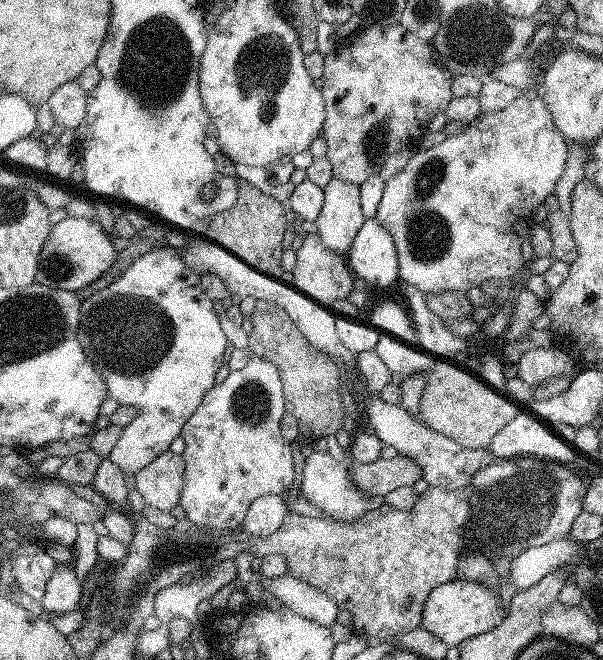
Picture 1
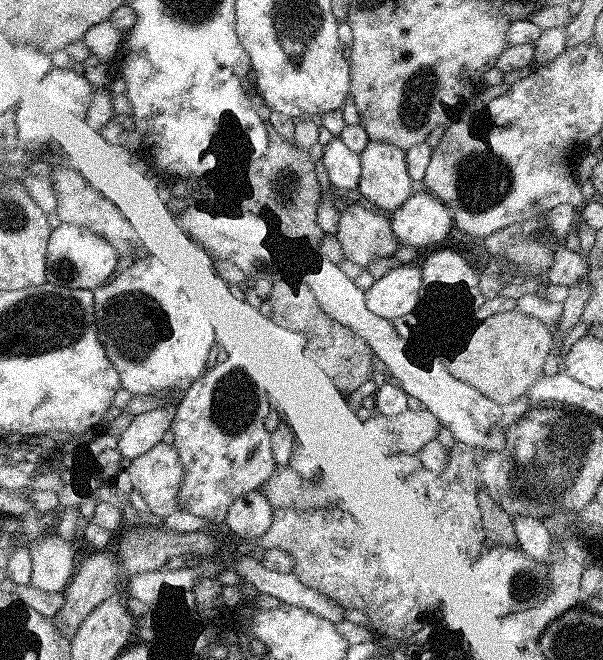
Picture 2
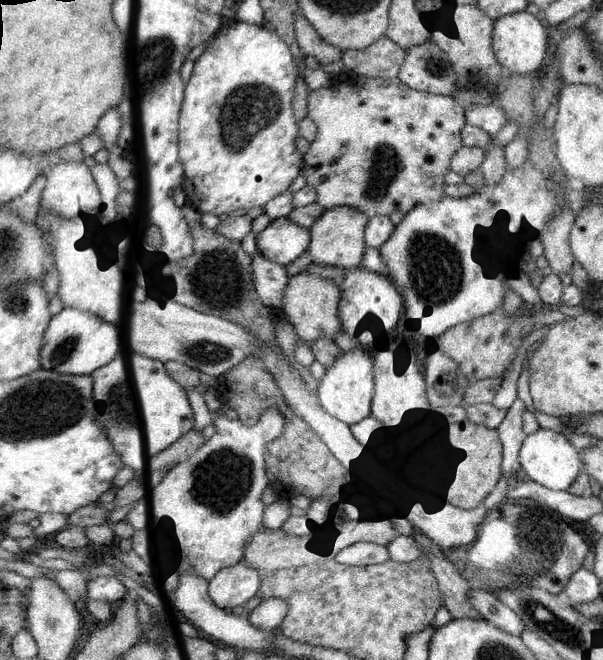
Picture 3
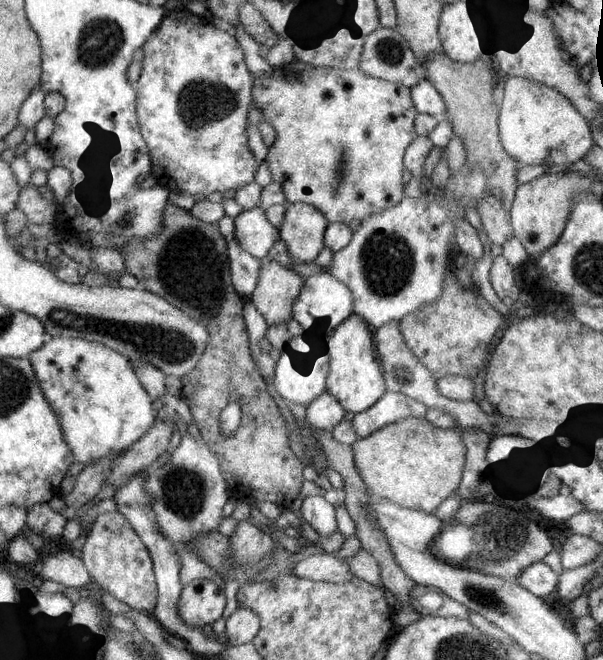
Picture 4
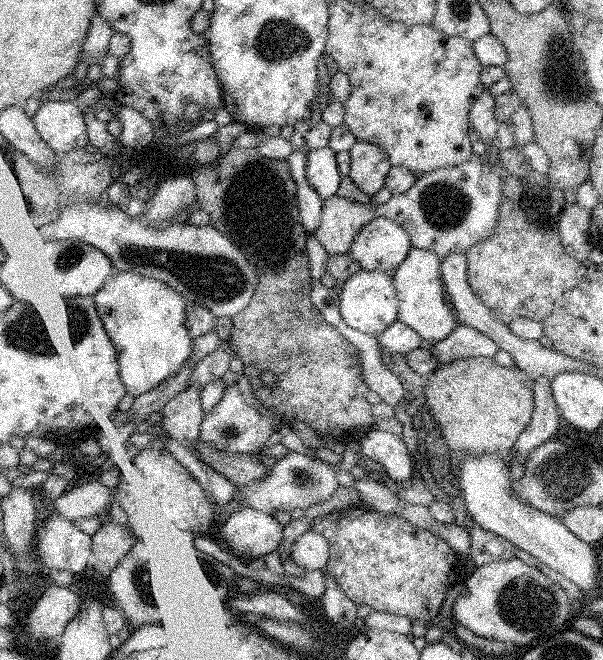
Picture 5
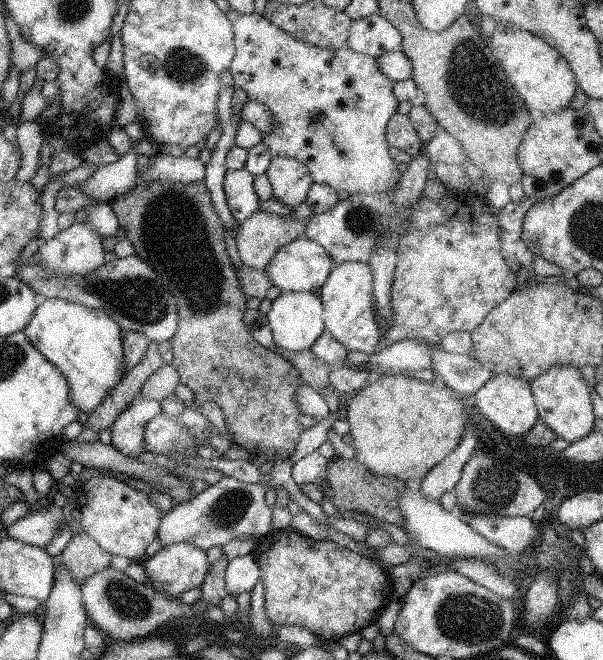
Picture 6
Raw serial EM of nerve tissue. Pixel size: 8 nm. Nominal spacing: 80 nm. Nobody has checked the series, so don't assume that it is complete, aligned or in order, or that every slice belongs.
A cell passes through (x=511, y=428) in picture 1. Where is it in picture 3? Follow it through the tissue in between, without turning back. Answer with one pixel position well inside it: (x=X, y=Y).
(x=570, y=507)

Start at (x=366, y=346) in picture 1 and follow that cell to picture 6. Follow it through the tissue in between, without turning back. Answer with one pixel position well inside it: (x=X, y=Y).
(x=298, y=318)

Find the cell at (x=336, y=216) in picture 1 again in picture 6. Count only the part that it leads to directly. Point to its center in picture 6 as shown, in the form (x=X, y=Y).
(x=292, y=182)

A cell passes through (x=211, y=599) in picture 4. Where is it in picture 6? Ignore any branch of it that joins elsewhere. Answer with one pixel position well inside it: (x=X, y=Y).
(x=175, y=569)

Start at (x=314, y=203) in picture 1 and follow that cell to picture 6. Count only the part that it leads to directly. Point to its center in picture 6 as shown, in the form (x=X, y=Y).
(x=241, y=187)

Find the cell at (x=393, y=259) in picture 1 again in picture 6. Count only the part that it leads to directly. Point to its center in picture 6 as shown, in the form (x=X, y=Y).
(x=303, y=265)

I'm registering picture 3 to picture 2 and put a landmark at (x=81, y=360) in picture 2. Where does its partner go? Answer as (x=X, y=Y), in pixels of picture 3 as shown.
(x=67, y=448)

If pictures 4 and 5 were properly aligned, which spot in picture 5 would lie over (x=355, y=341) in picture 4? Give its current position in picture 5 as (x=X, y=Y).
(x=422, y=280)

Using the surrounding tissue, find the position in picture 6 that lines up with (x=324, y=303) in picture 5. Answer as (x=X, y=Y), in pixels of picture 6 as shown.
(x=254, y=326)

